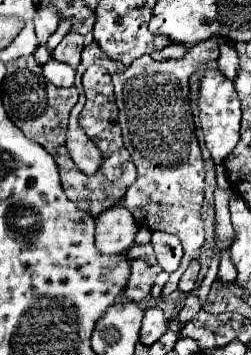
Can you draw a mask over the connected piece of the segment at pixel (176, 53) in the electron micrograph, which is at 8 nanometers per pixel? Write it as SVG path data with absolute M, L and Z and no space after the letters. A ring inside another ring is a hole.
M172 43L170 47L166 47L164 51L158 51L158 53L154 53L152 55L152 59L156 59L156 61L162 61L162 59L182 59L186 55L186 49L178 43Z

